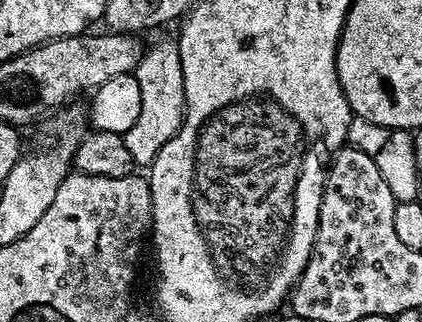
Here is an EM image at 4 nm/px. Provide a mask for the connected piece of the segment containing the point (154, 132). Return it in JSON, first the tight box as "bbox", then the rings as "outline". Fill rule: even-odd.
{"bbox":[124,39,186,165],"outline":[[[173,39],[162,40],[145,49],[142,61],[135,66],[133,73],[140,86],[140,118],[132,130],[124,133],[128,150],[132,153],[135,165],[153,164],[156,154],[176,135],[183,122],[186,110],[184,90],[184,70],[180,62],[178,45]]]}

